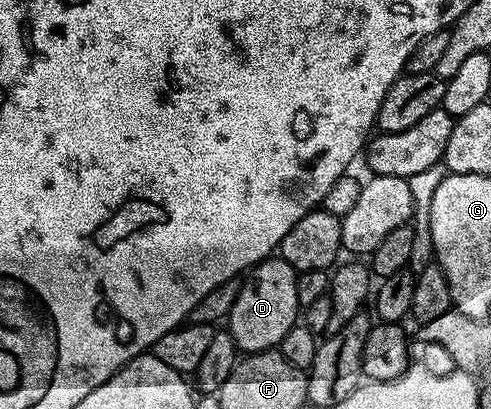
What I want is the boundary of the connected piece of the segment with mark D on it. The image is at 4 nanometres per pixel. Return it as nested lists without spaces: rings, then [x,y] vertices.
[[[269,256],[260,265],[252,267],[243,279],[244,287],[237,292],[236,299],[232,302],[232,311],[228,314],[226,326],[227,333],[231,334],[241,351],[259,352],[279,347],[286,332],[297,325],[298,311],[301,309],[296,287],[297,273],[286,259]]]

